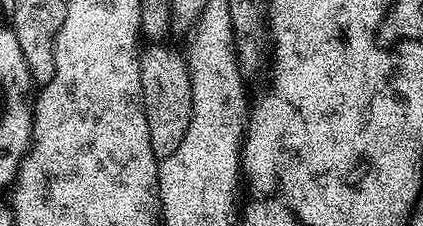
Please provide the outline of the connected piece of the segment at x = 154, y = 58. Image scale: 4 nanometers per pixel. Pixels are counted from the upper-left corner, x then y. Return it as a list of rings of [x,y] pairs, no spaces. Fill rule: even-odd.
[[[147,44],[142,47],[139,56],[141,72],[141,100],[145,112],[145,124],[149,124],[149,144],[155,157],[162,160],[173,156],[185,140],[189,120],[193,116],[193,95],[191,77],[187,71],[187,59],[167,44]]]

